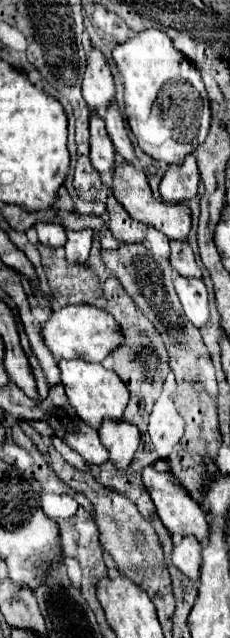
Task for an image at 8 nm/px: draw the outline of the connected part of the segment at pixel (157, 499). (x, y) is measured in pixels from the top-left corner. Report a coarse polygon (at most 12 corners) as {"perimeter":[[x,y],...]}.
{"perimeter":[[142,470],[170,534],[208,540],[202,506],[168,472]]}

